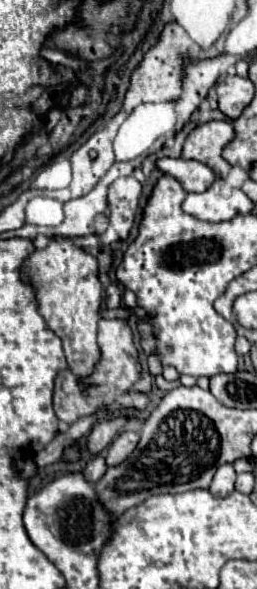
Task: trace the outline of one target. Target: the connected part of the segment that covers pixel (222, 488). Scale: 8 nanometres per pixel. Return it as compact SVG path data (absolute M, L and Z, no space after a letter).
M224 464L218 468L218 472L214 474L210 492L212 496L228 496L234 492L234 482L236 482L236 472L232 468L232 464Z

